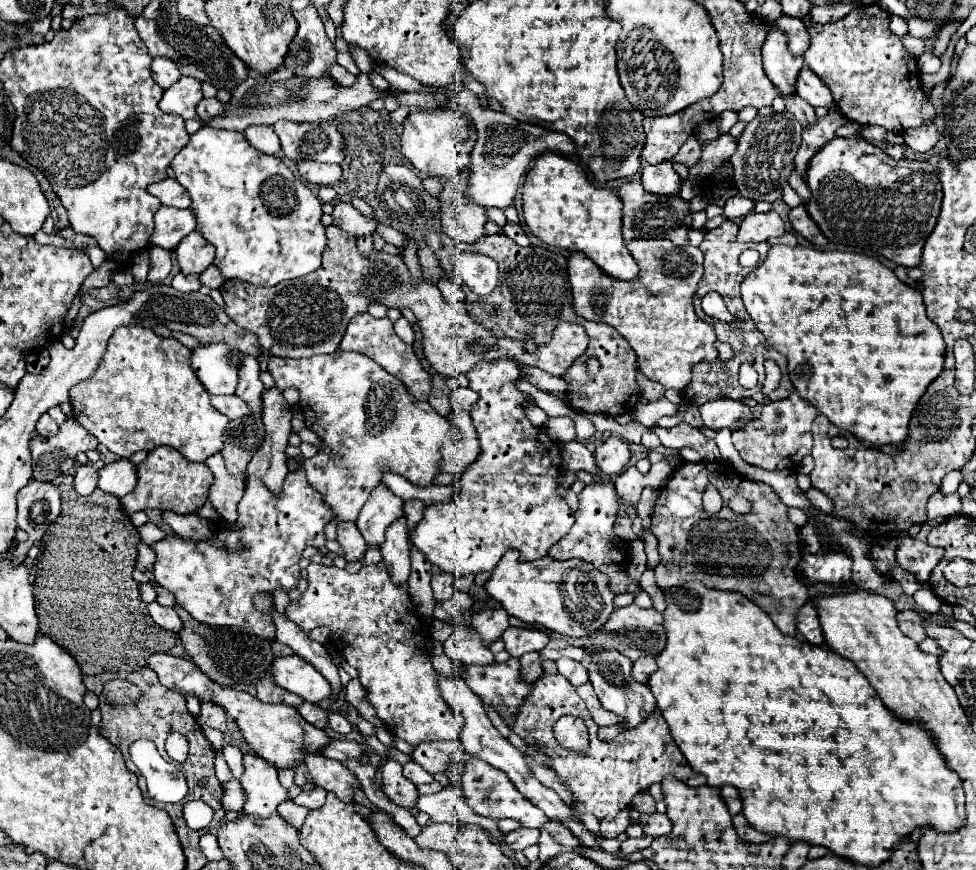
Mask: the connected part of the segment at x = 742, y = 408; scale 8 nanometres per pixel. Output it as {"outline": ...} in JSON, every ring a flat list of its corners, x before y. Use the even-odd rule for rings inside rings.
{"outline":[[715,400,699,406,701,420,707,428,719,432,723,428,737,430,745,428,745,424,751,424,755,420,753,410,743,404,741,400]]}

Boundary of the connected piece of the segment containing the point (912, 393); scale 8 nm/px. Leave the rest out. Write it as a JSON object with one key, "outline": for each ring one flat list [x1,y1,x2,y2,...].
{"outline":[[777,244,771,246,767,258,763,260,761,266,757,266,741,284,741,298,745,302,747,312,751,314,753,322,757,324,757,328,765,334,769,346,773,346,777,352,781,352,787,358,787,368,789,368,789,376,793,386,797,388,797,392,809,400,813,406,819,408,821,414,825,414,837,428,851,432,853,436,857,436,865,446,885,446,885,444,899,444,905,440,907,436,907,424,911,418,911,412,915,410,919,398,923,396,923,392,927,390,927,386,941,374,943,370,943,352,945,352,945,342,941,338,939,328,927,318,925,314,925,304,921,298,921,292,907,286,905,282,901,282,895,272,887,266,883,266,879,260,869,258,865,254,853,254,853,252,827,252,827,250,815,250,809,246,785,246,785,244]]}

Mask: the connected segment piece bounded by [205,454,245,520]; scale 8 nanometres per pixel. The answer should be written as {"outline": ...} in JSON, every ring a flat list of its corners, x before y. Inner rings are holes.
{"outline":[[213,454,205,460,205,464,211,468,215,482,211,486,209,492,209,500,213,502,213,506,217,508,217,512,227,518,227,520,235,520,237,518,237,502,243,496,243,488,245,488,245,478,243,476,229,476,229,472,223,466,223,456,221,454]]}

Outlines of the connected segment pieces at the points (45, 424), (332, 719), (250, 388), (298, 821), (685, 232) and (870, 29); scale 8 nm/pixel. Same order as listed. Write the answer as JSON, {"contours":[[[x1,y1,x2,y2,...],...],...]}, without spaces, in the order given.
{"contours":[[[45,414,45,416,39,418,39,422,37,422,37,432,39,432,41,436,49,438,49,436,53,436,57,430,59,430,59,424,57,424,49,414]],[[329,712,329,728,333,728,335,732,339,732,339,734,347,734,347,732,351,732,351,724,349,724,349,720,343,716,343,714,339,714,339,712]],[[241,356,241,368,239,368,239,388,237,396,243,396,243,400,249,400,253,412,261,412,261,396,263,396,263,382,259,378,259,360,253,356]],[[291,800,283,802,283,804,277,808,277,812,279,812,281,818,283,818,285,822,289,822,295,830,301,830,301,826,303,826,303,822,305,822,305,816,309,814,307,808,295,806]],[[633,180,619,188,619,198,623,200,623,238,667,238,675,242,677,246,689,244,689,226,685,224,685,218,691,216,691,202,677,196,653,196,651,192,645,192,641,182]],[[857,6,837,22,811,26,809,36,811,46,803,58,829,86,835,106,847,120,861,126,877,124,893,132,935,120,935,106,919,84,917,62,903,52,901,38,889,30,889,14,881,6]]]}

